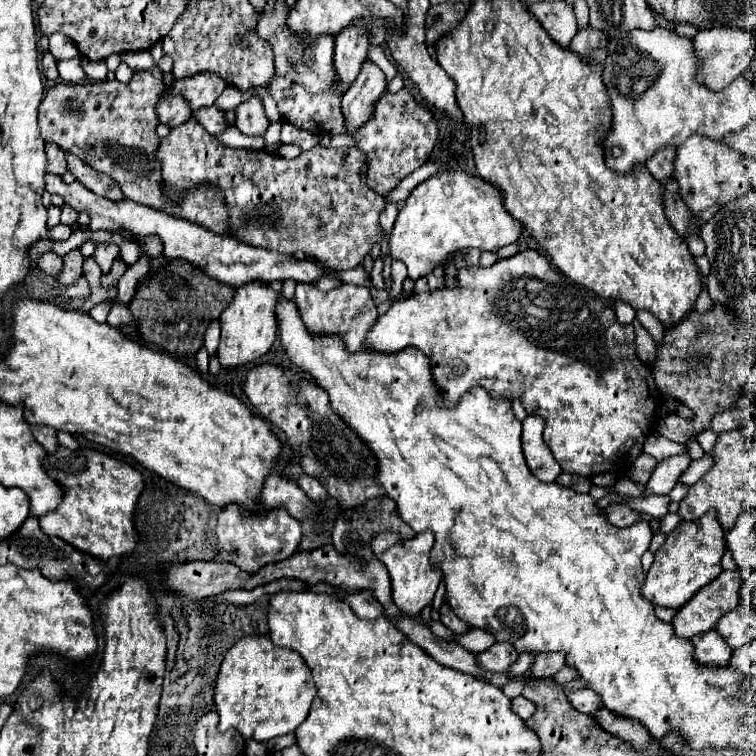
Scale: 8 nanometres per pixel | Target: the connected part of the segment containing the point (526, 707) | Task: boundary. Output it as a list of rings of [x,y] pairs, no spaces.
[[[518,696],[512,700],[512,710],[522,718],[522,720],[528,720],[534,712],[536,712],[536,704],[524,696]]]

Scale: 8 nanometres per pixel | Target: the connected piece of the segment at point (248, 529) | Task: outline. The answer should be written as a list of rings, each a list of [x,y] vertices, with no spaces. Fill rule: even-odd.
[[[228,504],[228,508],[222,508],[218,514],[216,524],[216,538],[218,538],[218,558],[224,562],[232,562],[240,566],[244,572],[258,572],[262,566],[280,562],[290,558],[302,538],[300,522],[292,518],[284,508],[276,510],[264,510],[264,514],[252,514],[238,504]]]

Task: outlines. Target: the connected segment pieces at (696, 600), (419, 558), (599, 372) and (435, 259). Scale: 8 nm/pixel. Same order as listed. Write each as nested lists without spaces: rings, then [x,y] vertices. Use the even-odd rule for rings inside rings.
[[[740,568],[724,570],[712,584],[706,584],[684,608],[678,610],[672,626],[678,636],[692,638],[700,632],[712,630],[724,612],[740,604],[742,576]]]
[[[384,532],[372,540],[372,550],[376,558],[388,568],[392,580],[392,600],[406,616],[420,616],[420,612],[430,606],[441,581],[440,570],[430,562],[430,552],[435,543],[432,532],[416,534],[410,540],[402,540],[398,534]],[[382,548],[382,552],[380,552]]]
[[[522,250],[510,258],[502,258],[496,264],[482,268],[482,266],[470,266],[460,270],[458,278],[456,278],[456,286],[454,288],[440,288],[440,290],[432,290],[428,294],[410,294],[408,298],[400,298],[394,300],[390,310],[382,316],[376,318],[376,324],[372,326],[372,330],[368,330],[364,348],[380,352],[380,354],[396,354],[402,352],[404,348],[418,348],[424,354],[428,354],[430,358],[430,368],[432,368],[432,378],[434,384],[438,388],[438,394],[442,396],[442,404],[444,406],[452,406],[458,404],[460,398],[464,396],[464,392],[470,392],[470,388],[474,386],[472,376],[480,376],[480,386],[484,386],[488,392],[506,398],[506,400],[514,400],[520,398],[526,412],[528,414],[538,414],[546,420],[546,428],[544,428],[544,440],[550,446],[554,458],[558,460],[562,472],[568,474],[580,474],[580,476],[594,476],[594,474],[602,474],[602,472],[622,472],[630,466],[630,458],[632,458],[632,450],[636,446],[640,446],[646,438],[646,432],[656,416],[656,406],[658,406],[658,394],[656,394],[656,384],[652,378],[652,372],[638,360],[636,354],[636,342],[634,342],[634,326],[620,326],[614,308],[602,304],[592,290],[584,288],[582,284],[576,284],[574,280],[570,280],[568,276],[564,276],[560,270],[556,270],[546,256],[538,254],[536,250]]]
[[[442,172],[436,174],[422,184],[418,184],[404,206],[400,208],[400,214],[396,218],[396,224],[390,234],[390,246],[388,254],[394,260],[400,260],[408,268],[408,276],[412,280],[426,276],[434,266],[446,264],[454,252],[468,252],[472,248],[476,250],[500,250],[506,244],[512,244],[518,240],[522,230],[522,224],[512,218],[502,202],[502,194],[492,184],[484,182],[478,176],[468,176],[464,172]]]

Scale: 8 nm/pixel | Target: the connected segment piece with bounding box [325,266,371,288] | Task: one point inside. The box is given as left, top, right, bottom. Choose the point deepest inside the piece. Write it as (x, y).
(357, 276)

